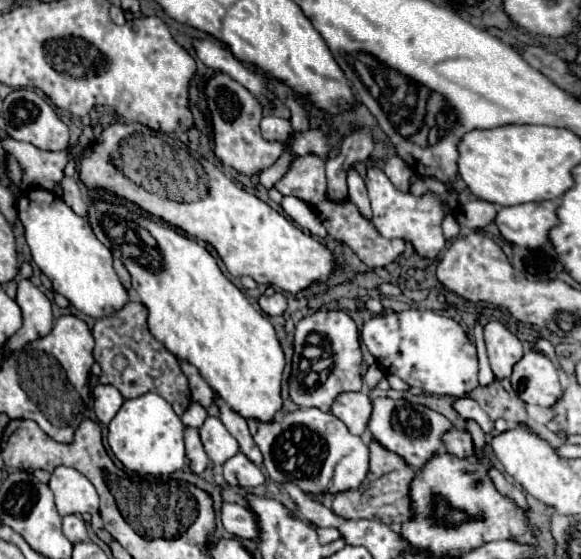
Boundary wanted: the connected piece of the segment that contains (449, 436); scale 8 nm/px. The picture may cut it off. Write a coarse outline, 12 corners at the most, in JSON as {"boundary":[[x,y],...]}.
{"boundary":[[451,427],[443,441],[447,453],[457,457],[471,453],[471,435]]}

